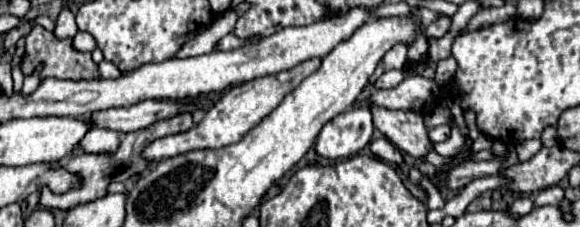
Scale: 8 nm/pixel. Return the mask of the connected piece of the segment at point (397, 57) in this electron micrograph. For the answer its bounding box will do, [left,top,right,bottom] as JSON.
[371,42,409,82]

